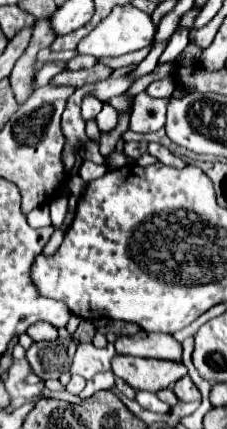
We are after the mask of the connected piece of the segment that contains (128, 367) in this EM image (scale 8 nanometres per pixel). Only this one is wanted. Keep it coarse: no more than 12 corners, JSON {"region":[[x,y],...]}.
{"region":[[111,359],[135,391],[161,391],[187,375],[175,361]]}

